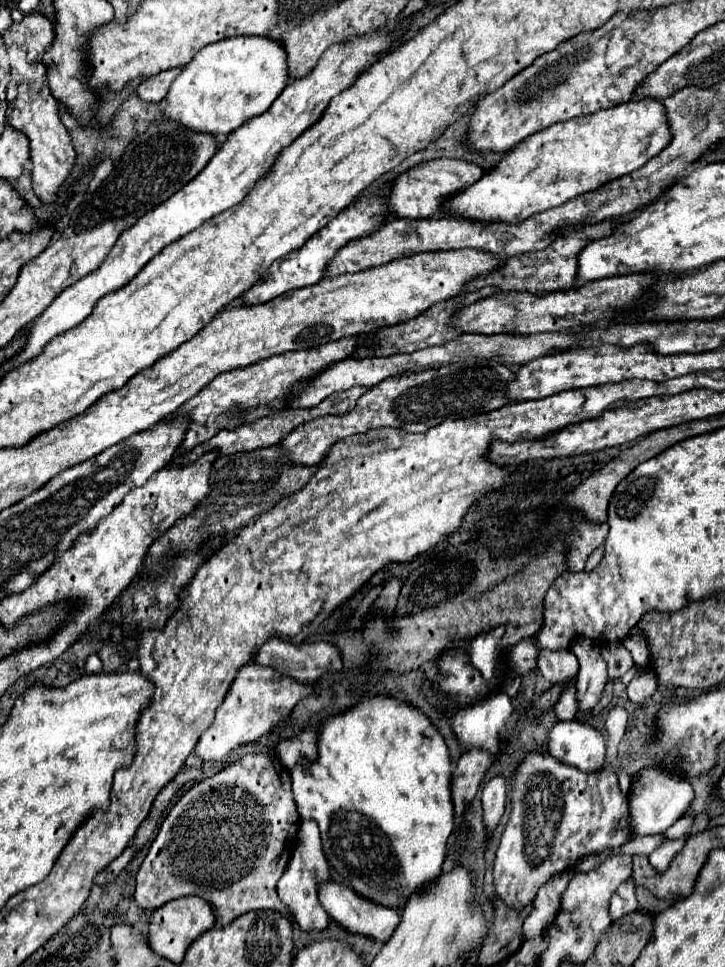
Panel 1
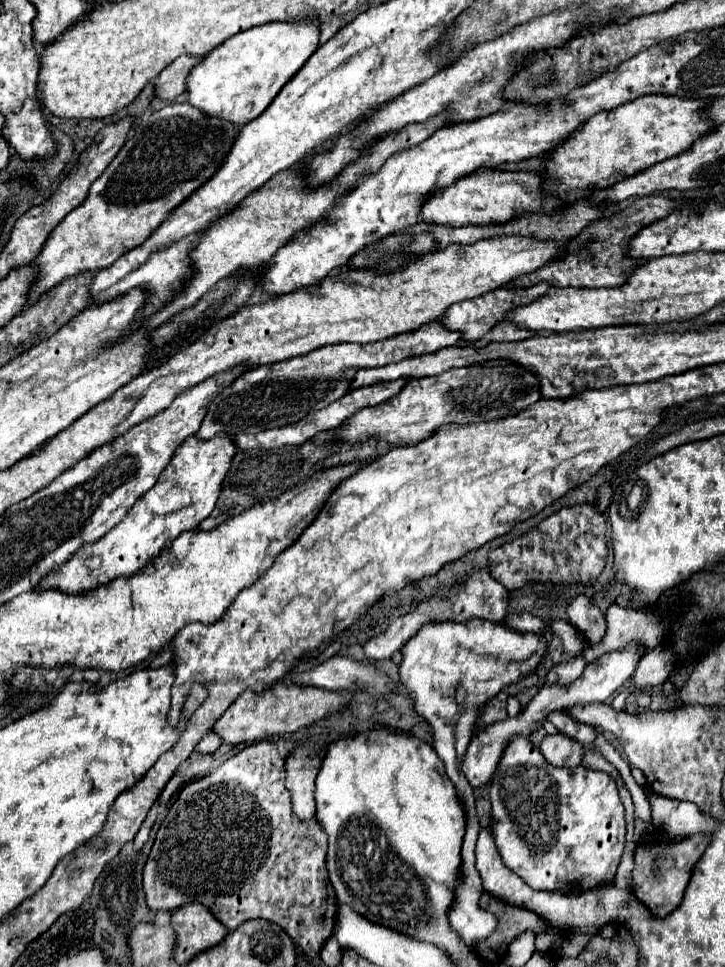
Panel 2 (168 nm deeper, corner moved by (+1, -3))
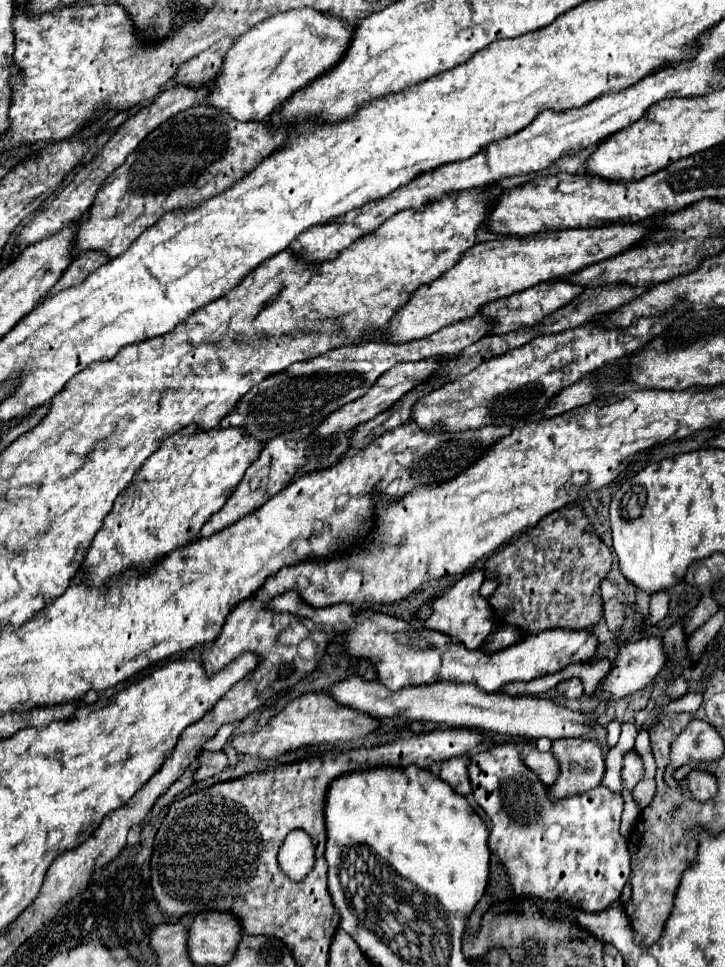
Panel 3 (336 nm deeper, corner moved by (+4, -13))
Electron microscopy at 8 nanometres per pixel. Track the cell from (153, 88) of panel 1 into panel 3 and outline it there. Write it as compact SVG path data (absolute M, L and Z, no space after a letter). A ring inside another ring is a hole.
M222 38L220 42L216 42L212 48L208 48L200 56L182 64L174 76L176 84L198 86L198 84L206 84L208 80L212 82L218 76L220 66L224 62L224 56L232 44L234 44L234 38Z

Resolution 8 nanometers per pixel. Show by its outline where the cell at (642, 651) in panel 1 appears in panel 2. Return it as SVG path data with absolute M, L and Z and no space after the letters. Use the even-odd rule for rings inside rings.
M611 604L607 610L607 634L597 644L583 652L583 658L587 662L593 662L605 652L623 650L625 646L631 646L637 642L637 646L645 646L645 654L653 650L653 646L663 642L663 636L667 632L667 624L661 616L657 616L655 608L621 608L617 604Z

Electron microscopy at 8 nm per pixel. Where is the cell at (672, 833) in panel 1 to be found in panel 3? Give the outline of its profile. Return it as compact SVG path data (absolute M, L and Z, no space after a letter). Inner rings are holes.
M532 748L526 756L522 756L524 764L542 780L542 784L552 784L558 778L558 762L552 756L552 752L538 752L536 748Z

